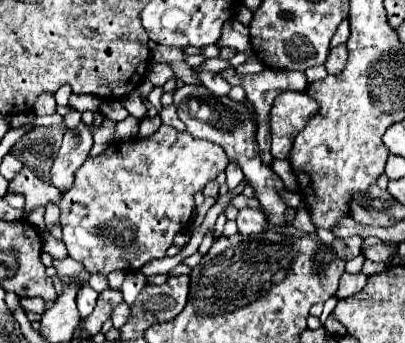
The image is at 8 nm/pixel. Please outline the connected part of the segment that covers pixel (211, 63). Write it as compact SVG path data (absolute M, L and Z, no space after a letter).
M209 58L202 65L196 68L196 71L206 70L212 72L223 71L230 67L229 61L220 58Z

